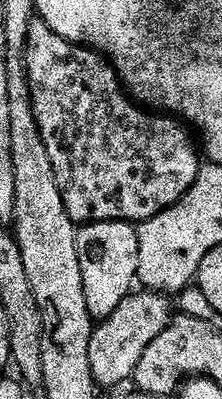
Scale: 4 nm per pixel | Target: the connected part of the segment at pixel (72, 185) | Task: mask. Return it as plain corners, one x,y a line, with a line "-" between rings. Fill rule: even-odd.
33,20
30,24
26,48
24,49
24,63
28,69
28,84
30,96
32,97
34,120
38,122
38,132
42,132
42,140
46,143
46,153
50,156
50,164
54,164
54,176
58,184
58,192
62,192
62,204
66,204
66,212
72,222
77,224
87,224
89,222
130,222
139,224
158,216
164,210
169,210
176,205
178,200
182,200
182,196
186,196
186,192
194,184
202,165
197,143
194,138
194,143
192,143
192,138
188,135
190,133
189,127
175,117
165,116
160,112
149,112
137,105
126,93
119,74
103,54
86,46
77,46
75,42
68,42
62,36
58,36
58,32
51,30
45,22

